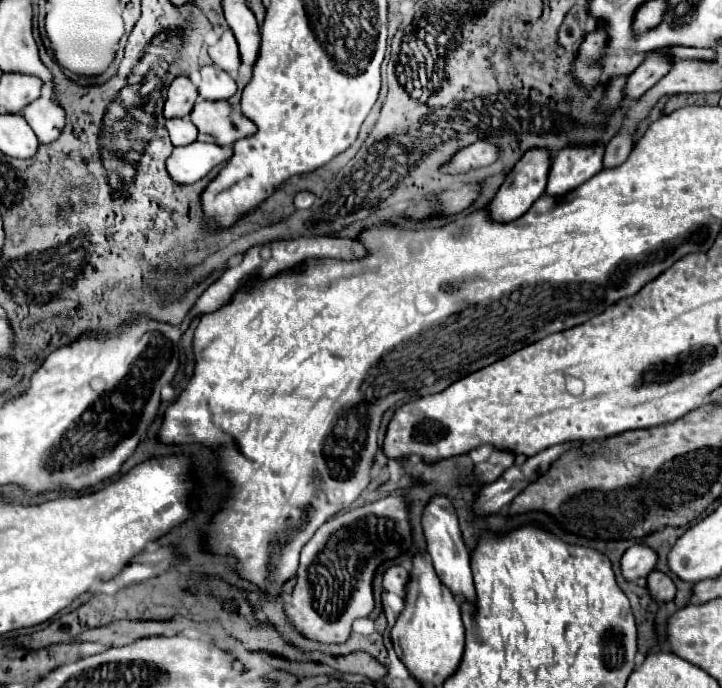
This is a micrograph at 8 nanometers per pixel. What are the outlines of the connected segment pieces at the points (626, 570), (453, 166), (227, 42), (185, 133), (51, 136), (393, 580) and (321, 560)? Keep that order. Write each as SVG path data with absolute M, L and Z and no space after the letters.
M632 545L622 557L622 573L628 581L636 581L640 577L648 577L648 573L656 567L658 553L648 545Z
M478 141L478 143L472 143L470 147L462 149L442 169L446 173L464 173L464 171L470 171L470 169L478 169L478 167L490 165L490 163L496 161L496 157L498 157L498 149L496 147L490 147L490 143L486 143L486 141Z
M226 31L220 37L220 41L208 49L208 55L210 55L212 63L216 67L224 69L226 73L238 73L238 69L242 65L240 51L238 51L238 43L236 43L232 31Z
M170 119L166 121L172 145L182 147L196 141L196 125L190 119Z
M46 95L30 103L22 117L28 121L40 143L52 143L60 137L66 125L66 113L60 107L54 107Z
M392 565L384 571L384 589L402 597L406 589L406 579L408 579L408 571L402 565Z
M394 495L350 509L336 519L326 521L300 553L298 583L284 607L296 629L320 643L346 641L352 621L356 617L368 617L374 609L374 571L382 561L402 553L402 537L406 545L410 545L406 501Z

